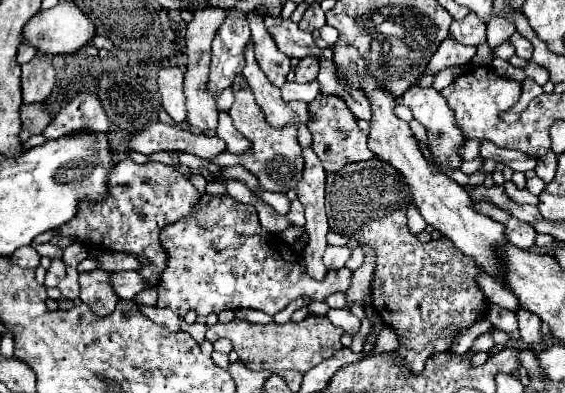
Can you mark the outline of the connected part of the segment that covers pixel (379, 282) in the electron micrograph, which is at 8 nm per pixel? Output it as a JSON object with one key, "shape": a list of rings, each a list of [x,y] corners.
{"shape":[[[371,158],[365,162],[353,162],[343,166],[337,172],[327,174],[327,218],[329,228],[339,232],[341,236],[355,238],[359,244],[367,244],[375,252],[375,272],[371,280],[371,304],[381,320],[391,326],[399,338],[399,348],[395,350],[397,360],[401,360],[411,372],[421,372],[425,368],[427,358],[439,352],[449,352],[453,336],[483,320],[487,314],[487,298],[477,286],[475,278],[479,268],[471,256],[457,252],[451,240],[439,238],[427,244],[419,242],[407,228],[407,200],[411,198],[409,186],[399,170],[395,170],[389,162],[379,158]]]}

